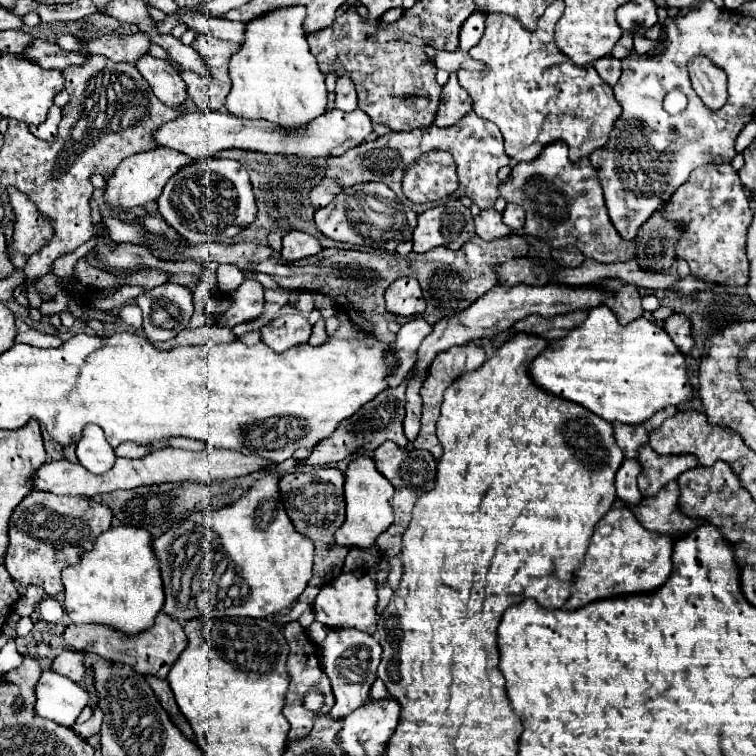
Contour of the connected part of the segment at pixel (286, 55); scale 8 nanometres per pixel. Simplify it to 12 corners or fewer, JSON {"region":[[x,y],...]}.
{"region":[[305,8],[245,24],[229,114],[305,128],[327,90]]}

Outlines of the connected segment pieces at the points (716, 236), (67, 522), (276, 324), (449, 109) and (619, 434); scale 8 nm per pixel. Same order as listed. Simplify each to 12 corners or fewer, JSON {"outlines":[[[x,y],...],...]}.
{"outlines":[[[707,164],[663,208],[677,256],[721,286],[749,278],[753,206],[731,164]],[[31,492],[9,518],[5,566],[63,592],[113,512],[85,496]],[[301,314],[279,316],[259,328],[275,352],[305,344],[311,324]],[[449,76],[435,124],[455,126],[471,110],[469,94]],[[613,424],[625,458],[637,458],[637,448],[649,440],[643,424]]]}

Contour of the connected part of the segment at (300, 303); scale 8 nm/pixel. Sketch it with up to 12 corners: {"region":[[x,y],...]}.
{"region":[[301,292],[293,304],[297,310],[310,313],[315,309],[311,292]]}

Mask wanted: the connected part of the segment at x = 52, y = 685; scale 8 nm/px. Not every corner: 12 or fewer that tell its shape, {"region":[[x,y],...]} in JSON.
{"region":[[45,670],[37,684],[35,712],[73,726],[87,706],[87,692]]}

